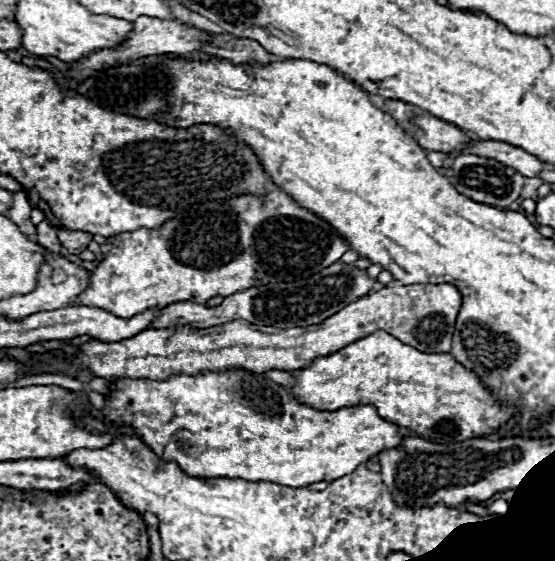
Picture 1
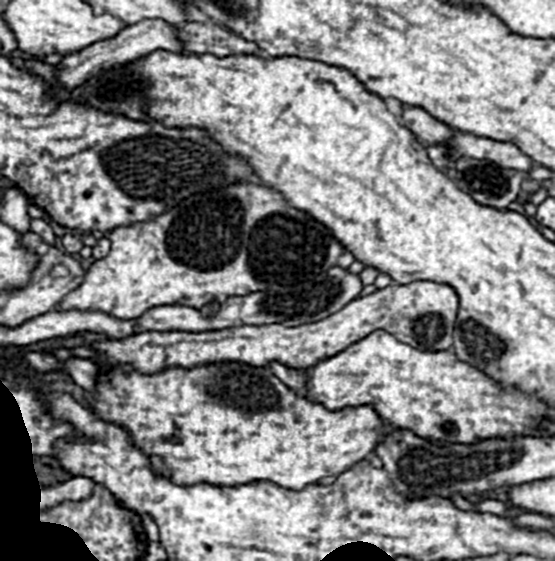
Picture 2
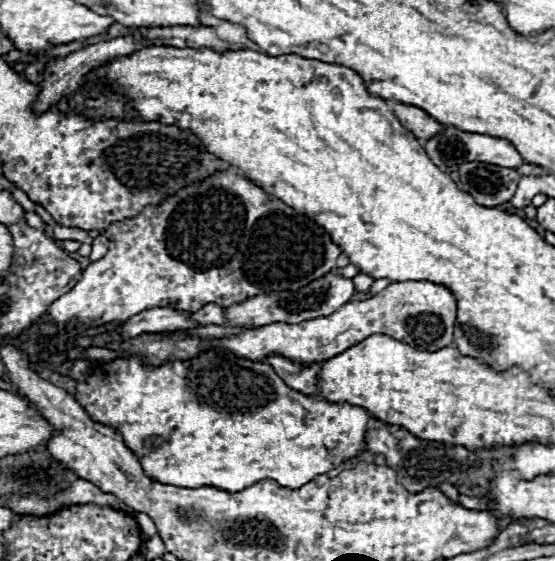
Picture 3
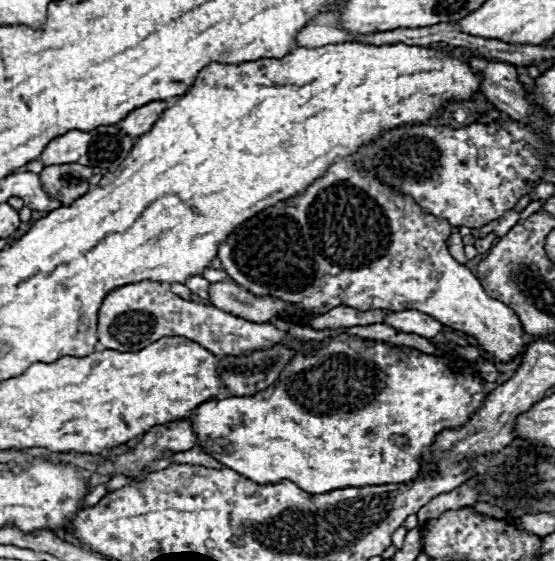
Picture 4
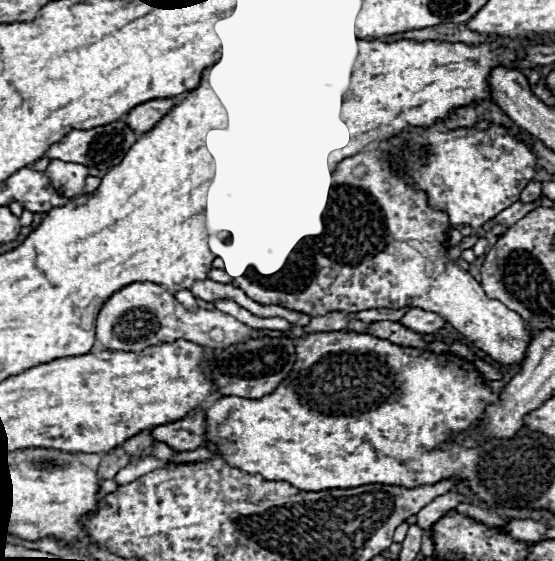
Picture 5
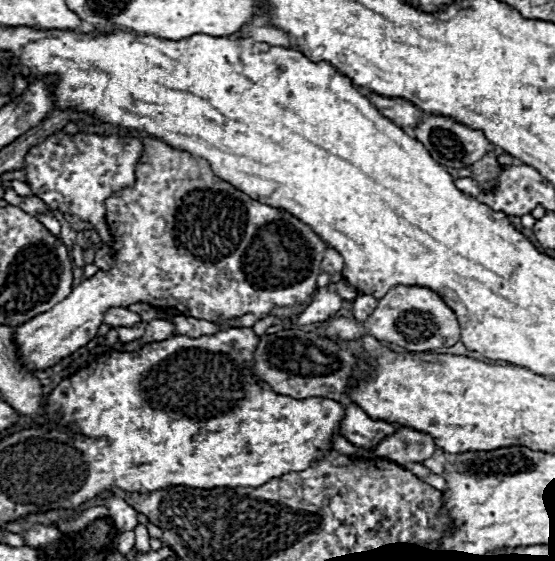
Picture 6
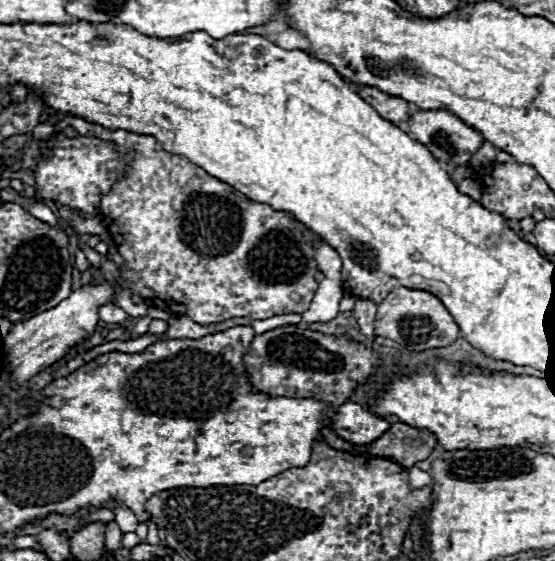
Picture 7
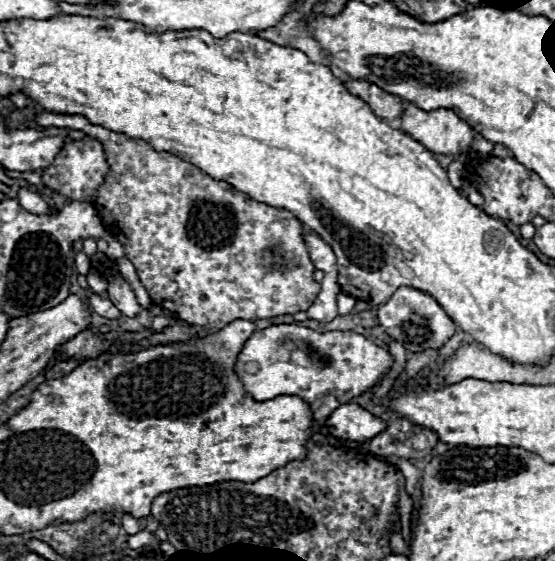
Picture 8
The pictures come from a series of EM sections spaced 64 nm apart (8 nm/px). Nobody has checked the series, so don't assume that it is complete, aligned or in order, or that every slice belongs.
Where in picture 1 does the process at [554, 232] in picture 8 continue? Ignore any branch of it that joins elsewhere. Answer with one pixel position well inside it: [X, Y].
[553, 211]

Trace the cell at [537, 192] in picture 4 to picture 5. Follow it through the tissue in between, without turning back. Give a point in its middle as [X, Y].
[550, 190]

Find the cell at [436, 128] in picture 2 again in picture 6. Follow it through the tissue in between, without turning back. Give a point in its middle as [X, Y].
[397, 110]

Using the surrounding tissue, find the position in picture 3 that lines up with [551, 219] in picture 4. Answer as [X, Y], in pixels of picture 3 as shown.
[3, 219]

